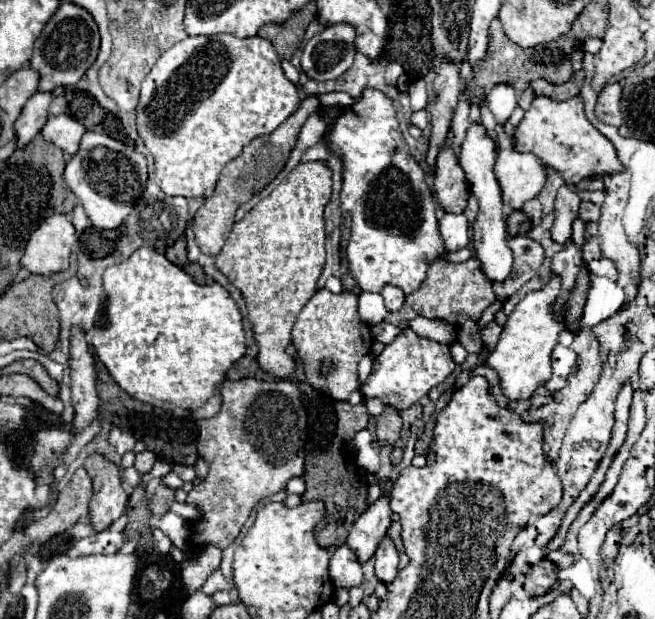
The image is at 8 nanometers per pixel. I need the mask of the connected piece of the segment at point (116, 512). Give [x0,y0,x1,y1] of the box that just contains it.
[84,454,128,530]

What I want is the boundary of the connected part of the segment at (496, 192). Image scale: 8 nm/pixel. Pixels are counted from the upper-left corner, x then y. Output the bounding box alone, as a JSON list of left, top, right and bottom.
[460,124,512,282]

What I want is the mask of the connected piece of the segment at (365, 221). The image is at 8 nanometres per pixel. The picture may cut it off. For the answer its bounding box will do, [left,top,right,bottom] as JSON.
[322,86,446,294]

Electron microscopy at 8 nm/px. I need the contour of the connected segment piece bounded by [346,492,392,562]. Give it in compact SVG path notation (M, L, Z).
M382 492L376 502L372 502L366 512L356 520L352 532L348 534L346 544L358 554L360 562L366 562L386 536L390 526L390 492Z

